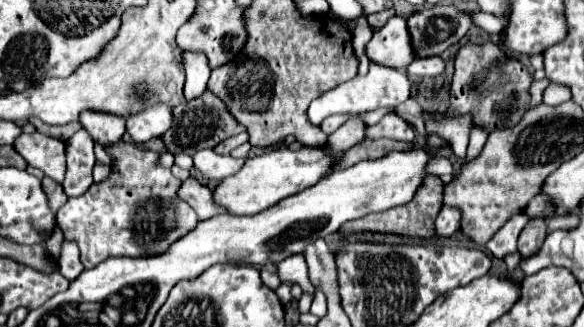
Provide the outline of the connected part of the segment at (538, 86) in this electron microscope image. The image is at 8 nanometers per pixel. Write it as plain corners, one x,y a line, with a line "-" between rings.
548,78
540,79
539,81
534,80
532,87
530,87
530,95
532,95
532,103
538,105
542,101
542,91
548,87
550,81

